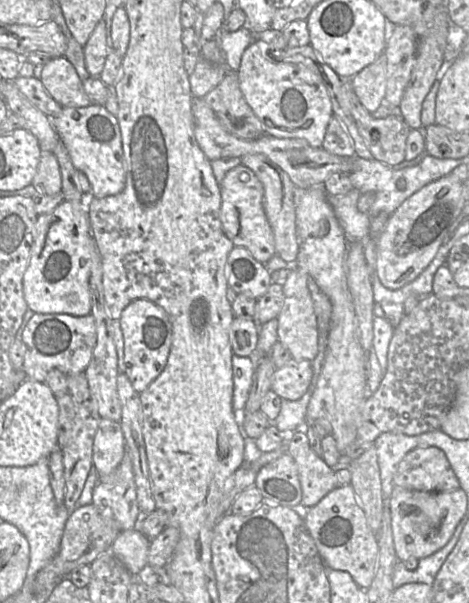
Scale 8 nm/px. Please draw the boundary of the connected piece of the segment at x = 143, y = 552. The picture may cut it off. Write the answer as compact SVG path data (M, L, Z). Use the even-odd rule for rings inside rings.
M137 529L121 531L110 548L117 560L133 576L138 575L148 565L150 541Z

